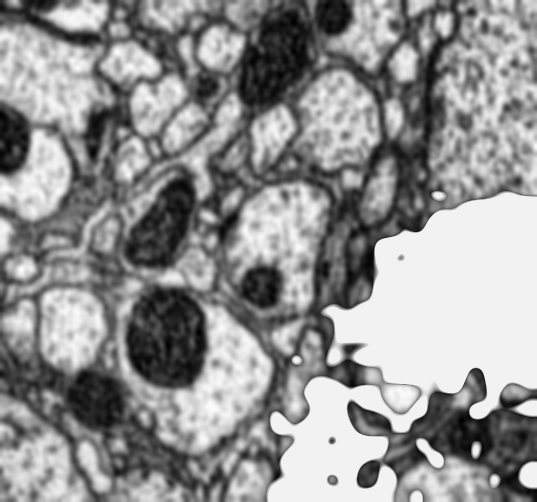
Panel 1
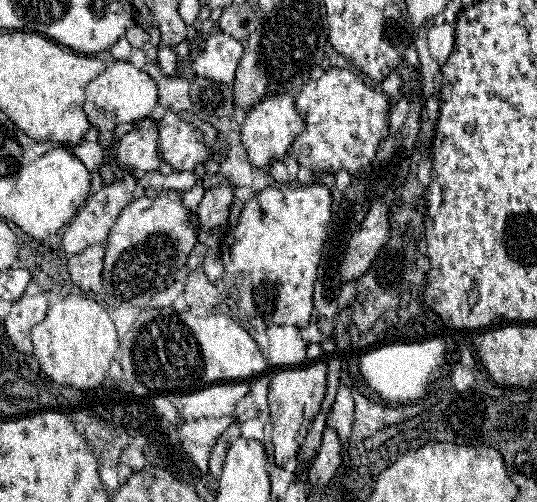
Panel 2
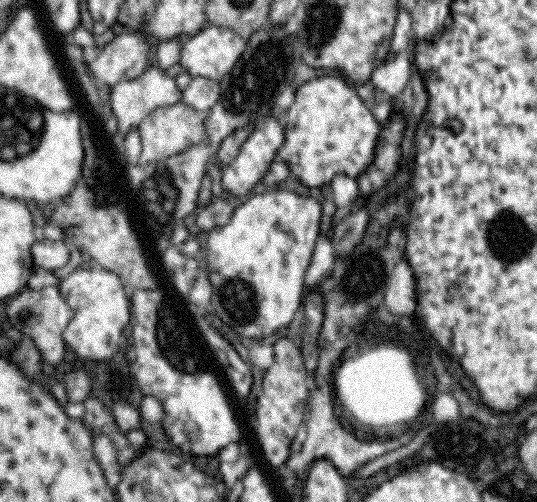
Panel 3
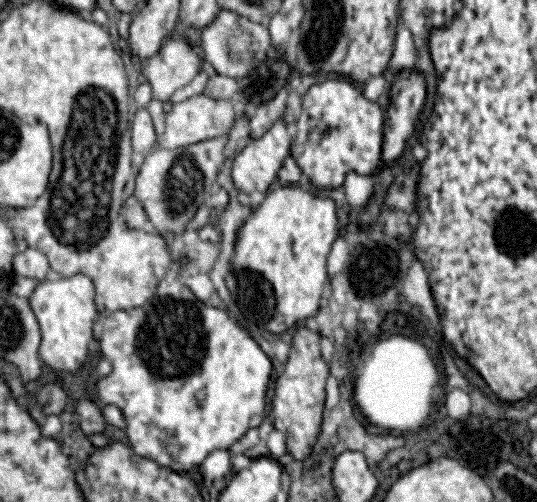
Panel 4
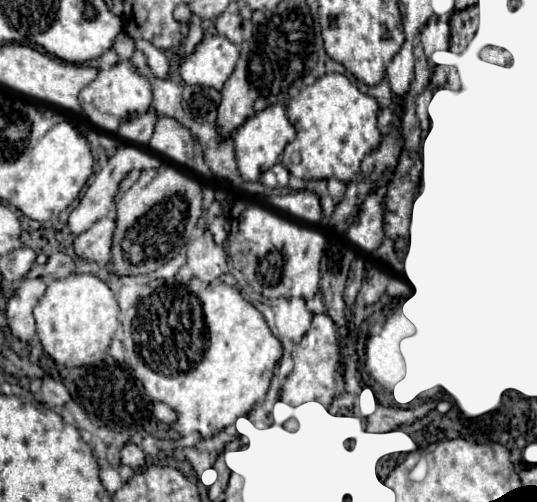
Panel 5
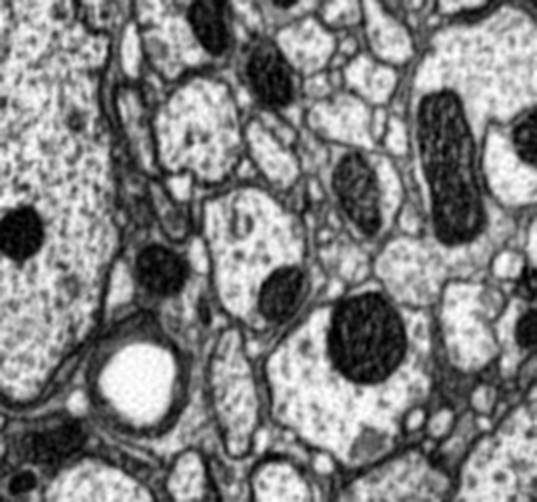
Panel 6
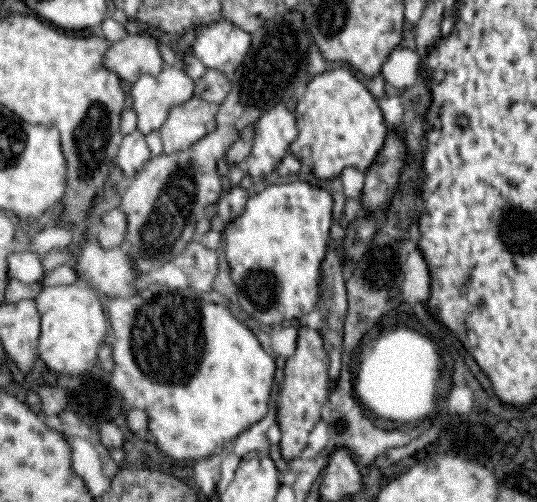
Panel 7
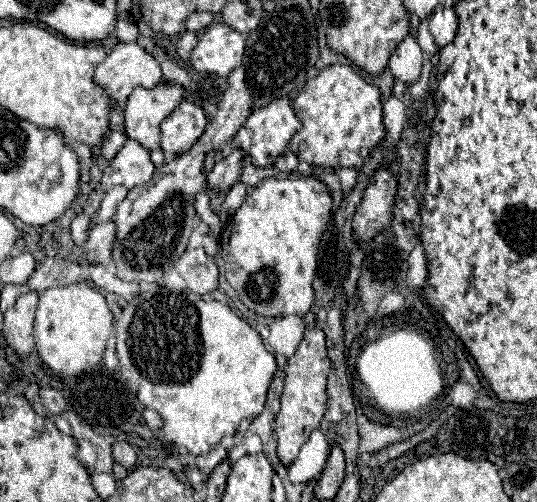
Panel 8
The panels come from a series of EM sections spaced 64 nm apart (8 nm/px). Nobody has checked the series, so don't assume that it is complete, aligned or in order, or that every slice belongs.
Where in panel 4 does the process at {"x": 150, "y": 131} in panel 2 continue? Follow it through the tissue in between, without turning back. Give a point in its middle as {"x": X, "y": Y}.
{"x": 175, "y": 68}

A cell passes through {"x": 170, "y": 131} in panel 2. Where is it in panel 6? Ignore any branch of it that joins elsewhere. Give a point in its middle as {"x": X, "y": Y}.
{"x": 344, "y": 118}

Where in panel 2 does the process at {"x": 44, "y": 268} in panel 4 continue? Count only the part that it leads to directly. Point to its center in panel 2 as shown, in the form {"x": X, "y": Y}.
{"x": 11, "y": 285}

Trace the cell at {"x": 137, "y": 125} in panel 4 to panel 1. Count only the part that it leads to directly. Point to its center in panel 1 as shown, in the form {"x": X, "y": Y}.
{"x": 132, "y": 158}

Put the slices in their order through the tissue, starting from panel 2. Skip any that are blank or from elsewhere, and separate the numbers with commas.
2, 5, 8, 1, 7, 3, 6, 4

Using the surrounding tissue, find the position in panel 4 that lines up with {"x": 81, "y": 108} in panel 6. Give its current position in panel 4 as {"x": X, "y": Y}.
{"x": 455, "y": 108}

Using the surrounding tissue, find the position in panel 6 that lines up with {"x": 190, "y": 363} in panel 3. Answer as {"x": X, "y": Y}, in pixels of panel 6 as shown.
{"x": 368, "y": 374}

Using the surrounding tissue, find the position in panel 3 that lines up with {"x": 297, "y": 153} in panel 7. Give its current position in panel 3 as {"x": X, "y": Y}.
{"x": 285, "y": 159}

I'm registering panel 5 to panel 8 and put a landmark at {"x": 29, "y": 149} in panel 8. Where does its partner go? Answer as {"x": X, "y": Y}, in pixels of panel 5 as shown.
{"x": 35, "y": 137}

